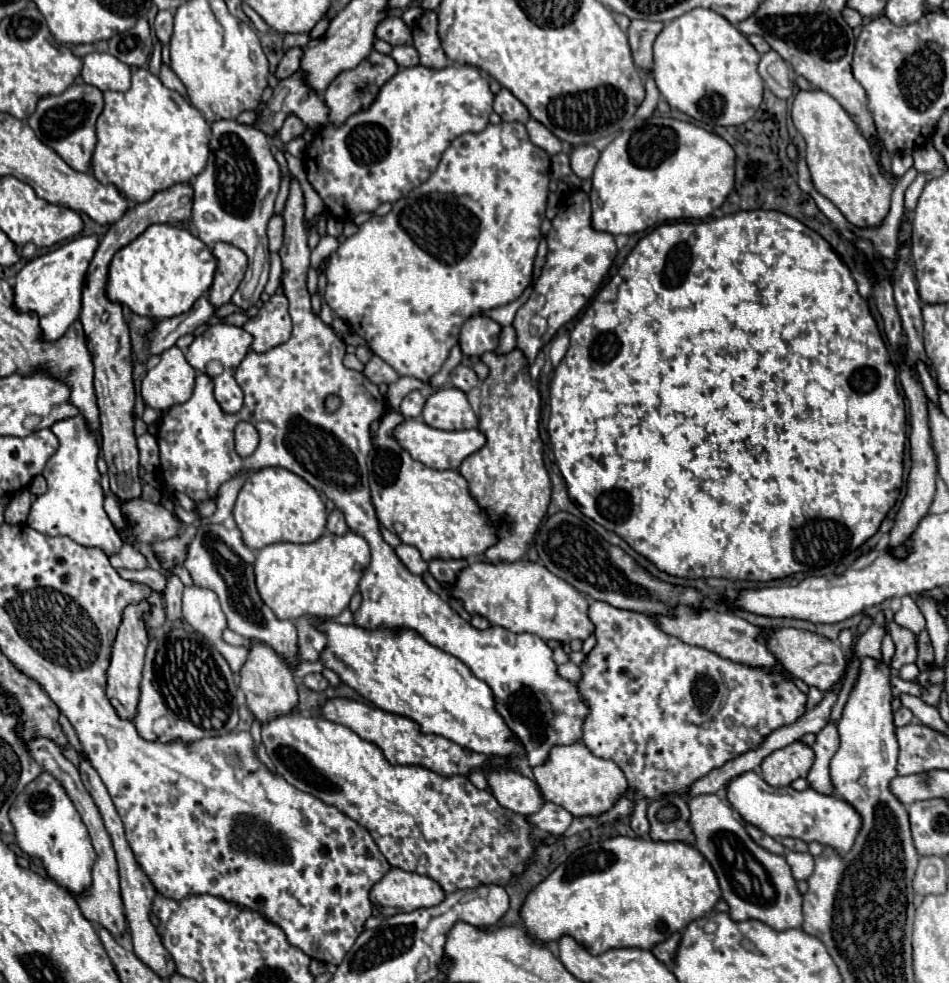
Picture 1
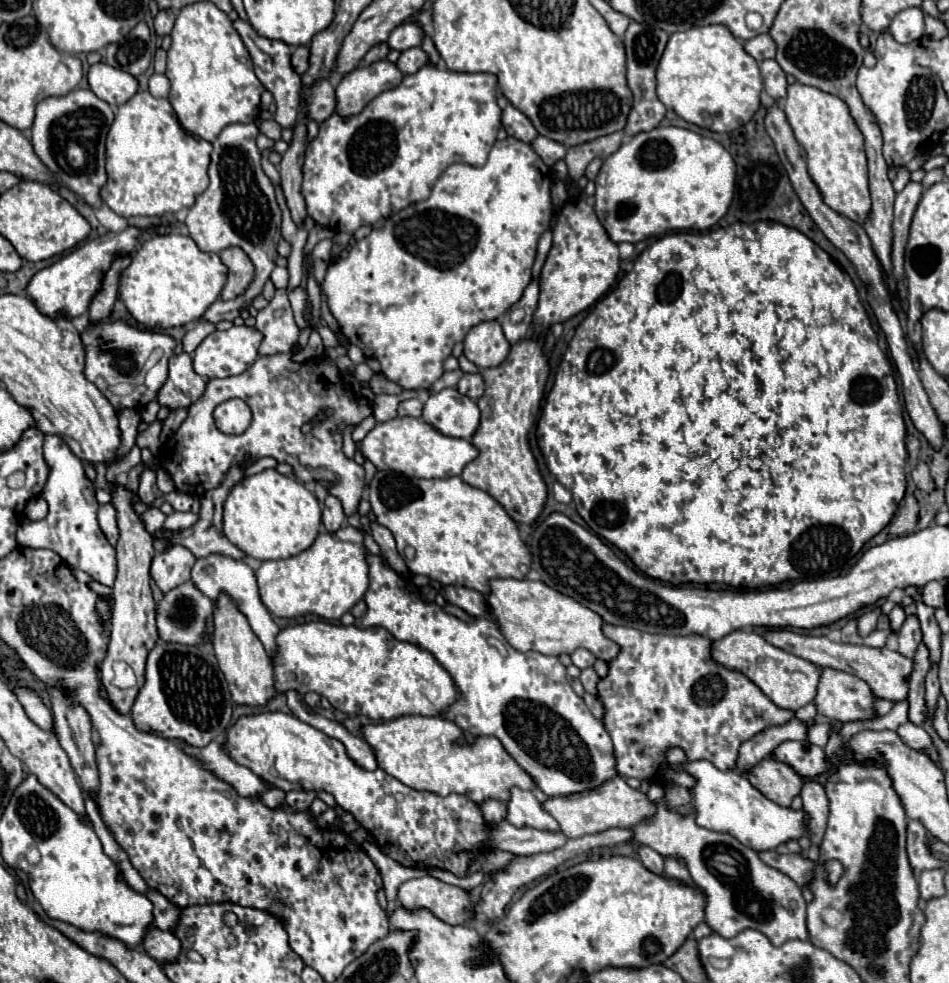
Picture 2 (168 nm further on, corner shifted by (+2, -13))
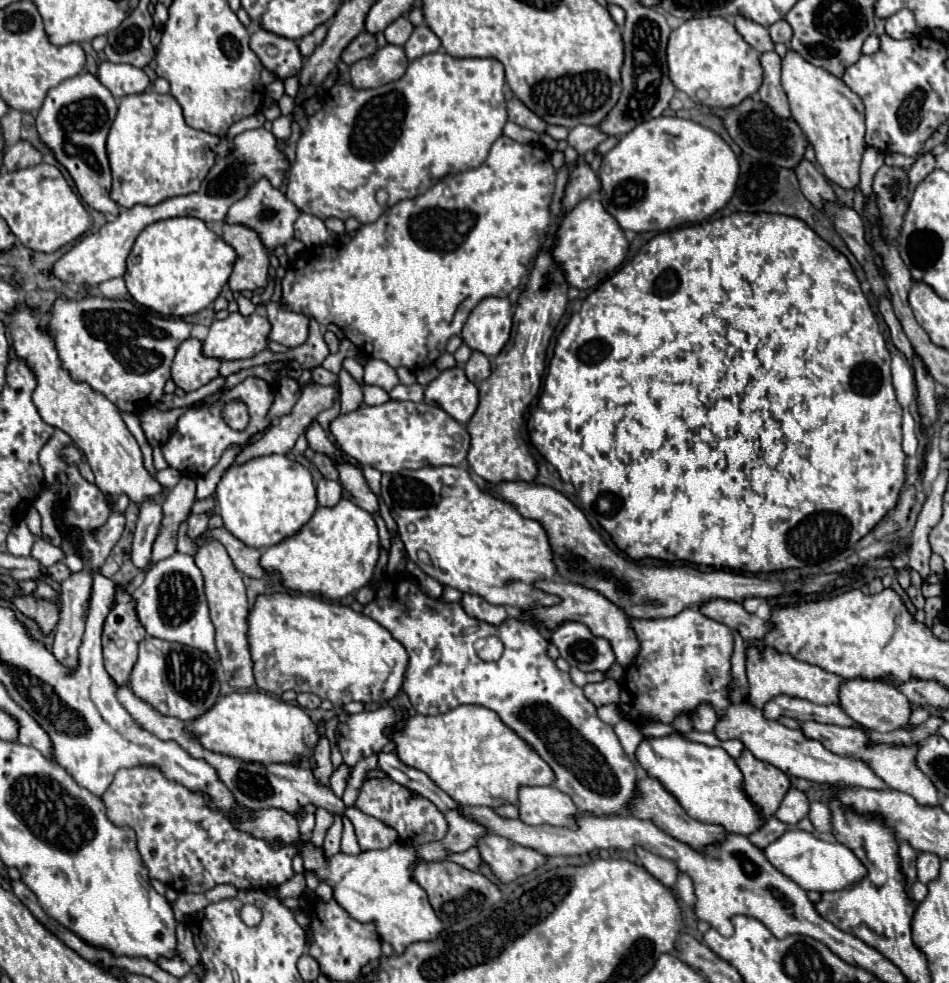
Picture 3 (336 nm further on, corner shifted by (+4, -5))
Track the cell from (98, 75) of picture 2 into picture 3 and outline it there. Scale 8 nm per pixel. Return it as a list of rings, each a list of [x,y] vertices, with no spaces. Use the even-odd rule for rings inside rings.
[[[103,62],[99,66],[97,78],[103,86],[109,88],[109,92],[115,98],[123,98],[127,94],[141,94],[149,88],[149,78],[141,68],[135,68],[131,64],[111,64]]]

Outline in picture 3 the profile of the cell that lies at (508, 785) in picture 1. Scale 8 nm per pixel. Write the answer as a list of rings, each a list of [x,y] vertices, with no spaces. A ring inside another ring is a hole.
[[[555,786],[521,788],[519,790],[519,818],[525,824],[549,824],[577,830],[577,806]]]

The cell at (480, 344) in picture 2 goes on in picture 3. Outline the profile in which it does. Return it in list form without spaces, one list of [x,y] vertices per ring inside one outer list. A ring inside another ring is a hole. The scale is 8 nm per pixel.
[[[483,298],[469,314],[461,338],[471,350],[493,358],[501,352],[511,334],[513,304],[509,298]]]

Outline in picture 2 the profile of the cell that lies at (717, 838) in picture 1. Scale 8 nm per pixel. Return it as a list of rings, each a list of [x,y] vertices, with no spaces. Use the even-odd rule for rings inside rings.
[[[653,782],[647,796],[657,806],[657,816],[633,828],[633,840],[637,844],[649,844],[661,856],[675,854],[685,860],[693,884],[707,894],[705,920],[713,928],[713,932],[723,938],[733,938],[739,932],[753,928],[763,932],[773,946],[781,946],[793,938],[807,940],[805,900],[801,896],[801,888],[789,876],[777,872],[775,868],[769,868],[765,862],[759,860],[755,850],[743,846],[727,832],[713,832],[697,826],[695,812],[683,816],[679,812],[667,810],[663,804],[665,794],[659,784]],[[791,902],[795,902],[797,906],[793,908]]]

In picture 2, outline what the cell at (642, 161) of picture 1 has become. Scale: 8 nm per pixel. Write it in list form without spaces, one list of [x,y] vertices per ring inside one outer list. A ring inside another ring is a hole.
[[[659,126],[649,132],[631,136],[617,152],[605,158],[595,178],[595,212],[609,238],[615,244],[641,242],[663,236],[671,230],[707,230],[717,224],[729,210],[735,190],[735,162],[731,154],[713,138],[705,138],[697,132]]]

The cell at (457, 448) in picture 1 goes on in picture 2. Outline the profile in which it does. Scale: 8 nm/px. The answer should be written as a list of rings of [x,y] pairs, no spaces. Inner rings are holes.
[[[393,418],[377,424],[365,440],[359,444],[363,456],[369,458],[379,470],[395,470],[409,478],[449,478],[459,476],[461,470],[477,458],[477,448],[463,438],[451,438],[439,434],[433,426],[413,418]]]

